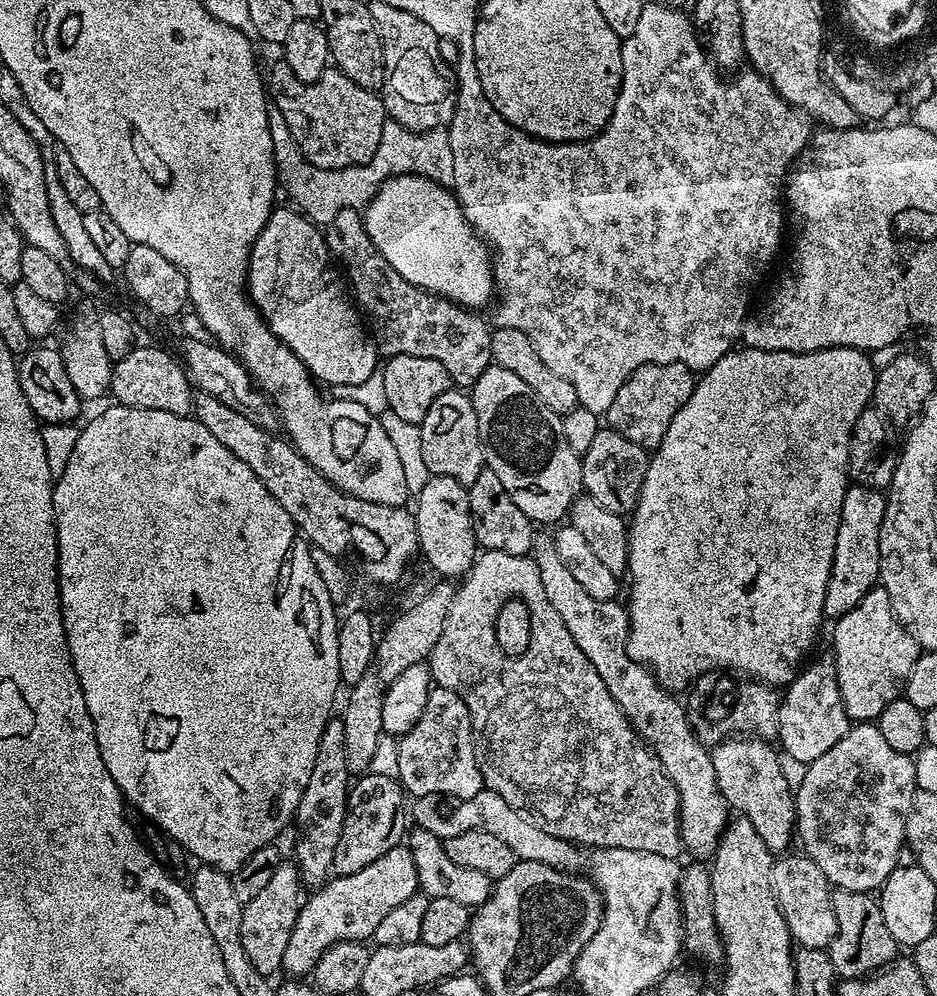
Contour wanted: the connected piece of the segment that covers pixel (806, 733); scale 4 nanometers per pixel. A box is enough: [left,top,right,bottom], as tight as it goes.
[778,658,850,765]

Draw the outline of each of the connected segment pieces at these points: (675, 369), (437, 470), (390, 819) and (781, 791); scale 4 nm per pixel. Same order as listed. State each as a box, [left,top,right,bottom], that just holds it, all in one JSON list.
[[606,362,697,450],[420,390,484,485],[331,771,406,876],[711,738,796,854]]

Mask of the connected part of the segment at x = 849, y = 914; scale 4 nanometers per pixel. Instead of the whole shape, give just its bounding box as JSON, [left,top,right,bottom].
[826,888,897,977]

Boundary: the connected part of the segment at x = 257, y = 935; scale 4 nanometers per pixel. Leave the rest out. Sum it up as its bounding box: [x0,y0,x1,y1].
[242,862,302,978]

